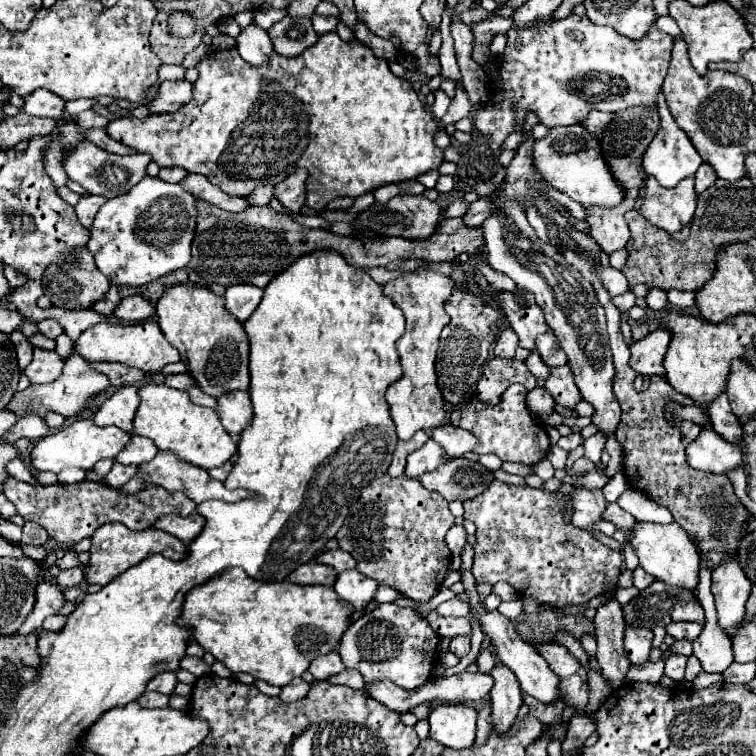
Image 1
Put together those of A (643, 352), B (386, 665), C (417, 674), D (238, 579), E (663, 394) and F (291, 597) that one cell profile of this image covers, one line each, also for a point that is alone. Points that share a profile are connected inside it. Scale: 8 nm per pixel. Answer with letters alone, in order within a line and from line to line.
A
B C
D F
E

